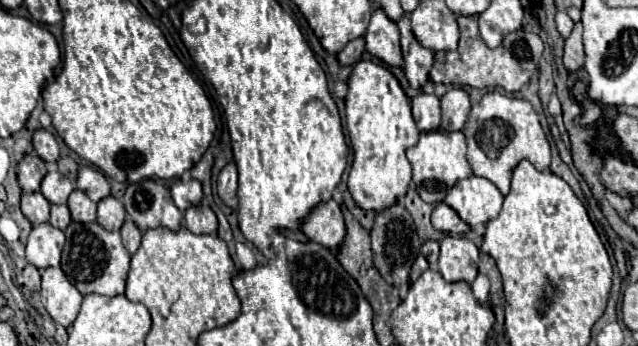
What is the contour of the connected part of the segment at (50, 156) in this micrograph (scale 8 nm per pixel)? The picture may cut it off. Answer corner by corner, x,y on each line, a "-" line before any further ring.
38,129
34,133
34,151
38,157
42,157
46,163
56,163
60,159
60,149
58,149
58,143
54,139
52,133
44,131
44,129

